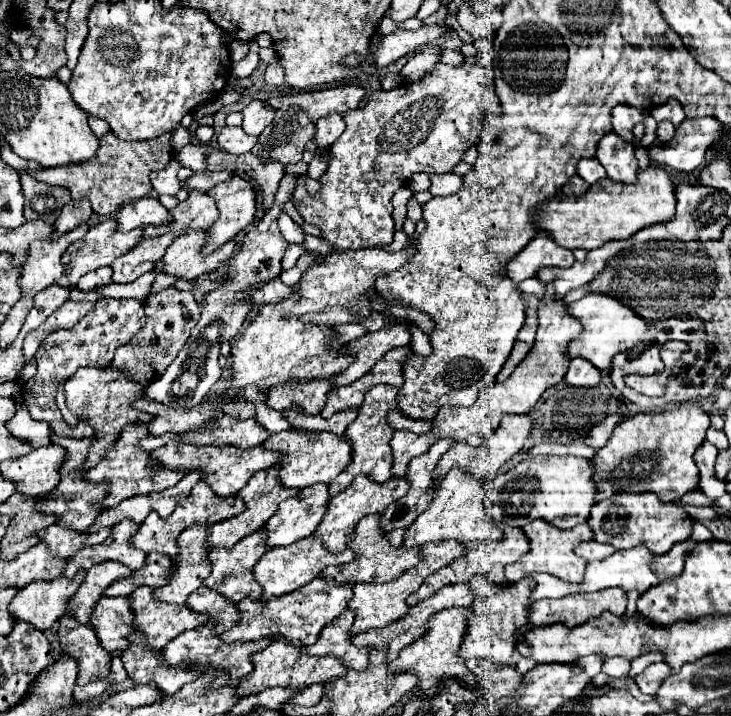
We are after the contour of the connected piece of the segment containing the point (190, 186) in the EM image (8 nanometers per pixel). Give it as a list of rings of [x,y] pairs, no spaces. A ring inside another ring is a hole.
[[[194,172],[188,180],[182,182],[182,188],[188,190],[188,192],[192,192],[192,190],[196,190],[196,192],[200,192],[200,190],[210,190],[210,188],[214,188],[216,184],[226,182],[230,176],[232,176],[230,172],[214,172],[214,174]]]

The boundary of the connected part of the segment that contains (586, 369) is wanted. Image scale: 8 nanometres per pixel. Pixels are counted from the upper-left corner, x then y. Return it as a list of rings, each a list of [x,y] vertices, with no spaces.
[[[576,358],[570,362],[568,366],[568,372],[564,376],[564,380],[570,384],[570,386],[582,386],[582,388],[592,388],[592,386],[598,386],[602,374],[600,370],[594,370],[594,366],[590,366],[590,362],[582,360],[582,358]]]

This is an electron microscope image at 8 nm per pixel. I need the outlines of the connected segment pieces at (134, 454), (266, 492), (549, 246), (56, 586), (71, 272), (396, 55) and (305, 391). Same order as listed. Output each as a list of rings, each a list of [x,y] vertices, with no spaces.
[[[138,424],[138,426],[124,426],[122,428],[122,434],[118,436],[116,444],[104,454],[102,462],[94,468],[90,468],[84,476],[84,480],[92,482],[92,484],[108,484],[108,490],[106,490],[106,496],[102,500],[102,508],[110,508],[110,506],[116,506],[120,504],[122,500],[126,498],[132,498],[132,496],[138,496],[138,494],[150,494],[150,492],[162,492],[166,488],[172,488],[180,482],[180,478],[186,474],[186,472],[170,472],[170,470],[158,470],[158,468],[152,468],[150,466],[150,454],[144,452],[140,446],[138,446],[138,440],[146,438],[148,432],[146,432],[146,426],[144,424]]]
[[[272,466],[270,470],[260,470],[238,492],[238,496],[246,504],[246,510],[242,514],[238,514],[238,516],[232,516],[232,518],[224,520],[224,522],[208,526],[208,534],[206,534],[206,546],[208,546],[208,550],[212,550],[212,548],[230,548],[238,540],[242,540],[244,536],[254,534],[256,530],[260,530],[266,524],[266,518],[270,518],[274,514],[274,510],[278,508],[278,504],[284,502],[286,498],[294,496],[294,494],[296,494],[296,490],[282,490],[282,486],[278,486],[278,466]]]
[[[538,232],[532,242],[520,250],[514,260],[506,264],[506,276],[514,282],[522,282],[526,278],[534,278],[538,268],[542,266],[556,266],[556,268],[568,268],[574,262],[572,250],[558,248],[556,242],[552,242],[546,234]]]
[[[82,574],[74,578],[54,578],[50,582],[32,582],[26,590],[18,590],[14,600],[10,602],[10,616],[14,620],[22,620],[32,624],[36,630],[48,630],[62,616],[62,606],[66,606],[66,598],[78,590]]]
[[[106,218],[102,224],[92,226],[82,240],[78,240],[76,244],[72,244],[72,246],[64,252],[64,256],[62,256],[64,274],[62,274],[62,278],[58,278],[56,284],[58,284],[58,286],[64,286],[64,288],[74,288],[76,282],[78,282],[86,272],[98,270],[98,268],[102,268],[102,266],[110,266],[110,262],[112,262],[114,258],[130,252],[130,250],[136,246],[136,242],[140,240],[140,234],[142,234],[142,232],[144,232],[144,230],[118,232],[114,218]]]
[[[446,24],[422,26],[416,32],[396,30],[396,32],[384,36],[380,44],[372,42],[370,52],[372,52],[372,58],[374,58],[376,66],[378,68],[384,68],[384,66],[400,60],[402,56],[406,56],[410,52],[416,52],[418,48],[424,48],[428,44],[436,44],[446,32],[448,32],[448,26]]]
[[[330,378],[326,382],[294,382],[294,386],[276,386],[268,394],[268,406],[278,412],[296,408],[302,414],[320,414],[332,388]]]

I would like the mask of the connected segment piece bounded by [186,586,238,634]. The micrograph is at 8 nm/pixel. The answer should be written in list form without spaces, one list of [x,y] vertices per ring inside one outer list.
[[[200,586],[196,592],[192,592],[186,600],[186,606],[196,614],[208,614],[210,620],[216,622],[212,628],[214,634],[222,634],[226,626],[234,626],[238,622],[238,614],[234,614],[234,604],[226,604],[220,594],[214,594],[214,590]]]

